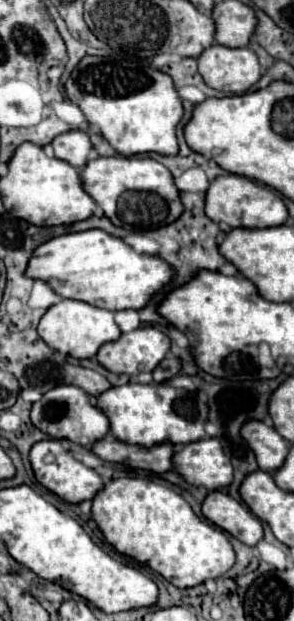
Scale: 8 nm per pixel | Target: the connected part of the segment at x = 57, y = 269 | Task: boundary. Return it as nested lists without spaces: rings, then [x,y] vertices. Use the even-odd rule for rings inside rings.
[[[84,230],[40,244],[32,252],[24,274],[32,280],[44,280],[62,298],[78,298],[114,312],[144,308],[150,296],[170,282],[174,270],[158,256],[136,254],[128,244],[104,230]]]

